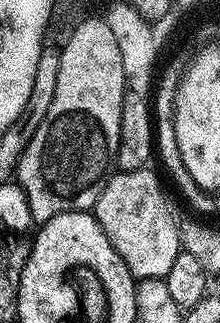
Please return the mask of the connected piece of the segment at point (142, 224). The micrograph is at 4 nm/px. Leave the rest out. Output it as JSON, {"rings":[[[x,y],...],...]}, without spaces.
{"rings":[[[150,167],[138,168],[132,172],[116,171],[105,186],[105,190],[101,190],[101,198],[97,198],[93,209],[95,220],[101,226],[101,230],[105,230],[113,250],[121,254],[125,266],[136,281],[166,278],[169,269],[173,267],[173,258],[177,258],[177,254],[181,251],[176,213],[171,213],[171,208],[167,205],[167,196],[163,193],[163,184],[151,171]]]}

